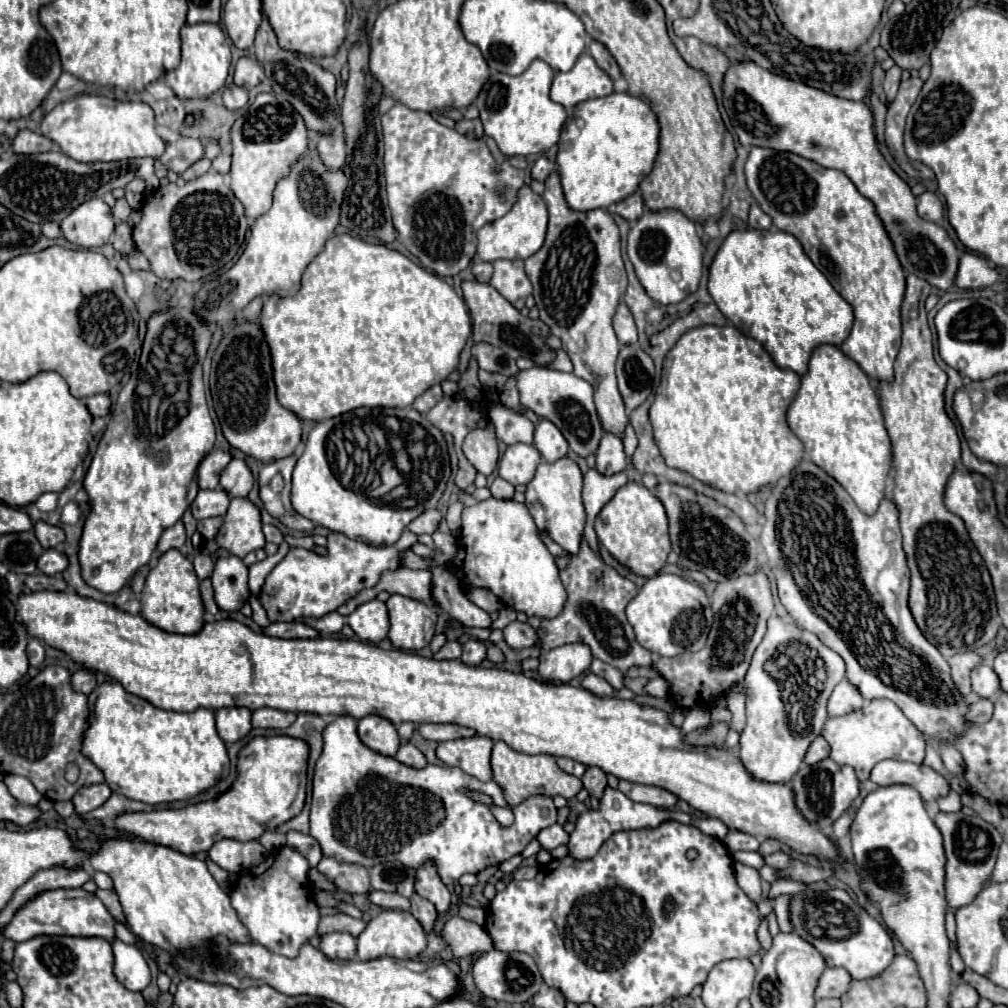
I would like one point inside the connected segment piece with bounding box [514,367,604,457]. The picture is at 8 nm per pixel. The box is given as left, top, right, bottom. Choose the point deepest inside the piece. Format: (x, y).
(562, 398)

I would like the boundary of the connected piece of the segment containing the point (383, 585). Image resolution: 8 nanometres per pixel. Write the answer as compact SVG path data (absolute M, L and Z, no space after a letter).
M400 567L396 571L386 571L376 587L378 591L400 593L404 597L422 601L430 607L430 571L428 569L412 571L408 567Z

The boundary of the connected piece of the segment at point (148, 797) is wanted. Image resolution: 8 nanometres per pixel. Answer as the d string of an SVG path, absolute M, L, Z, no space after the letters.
M106 681L100 687L100 697L94 705L94 719L90 721L90 727L86 729L82 739L82 753L98 769L102 769L106 785L114 793L122 793L128 799L136 799L150 805L192 799L214 787L230 768L227 746L216 733L212 709L200 707L192 713L156 709L146 699L126 693L116 681Z

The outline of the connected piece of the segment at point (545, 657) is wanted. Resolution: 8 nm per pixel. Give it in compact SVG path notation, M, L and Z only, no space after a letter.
M570 643L550 651L542 651L538 675L550 683L570 683L582 675L592 661L590 647L584 643Z

